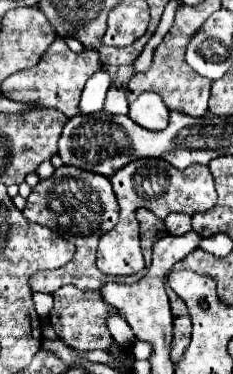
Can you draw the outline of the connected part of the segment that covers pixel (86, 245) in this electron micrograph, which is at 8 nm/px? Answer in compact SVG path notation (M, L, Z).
M65 165L55 169L55 173L49 179L39 181L33 187L31 195L27 197L23 217L33 221L33 223L39 223L39 225L45 225L45 227L57 231L61 237L65 237L67 241L71 241L77 247L77 253L75 253L73 261L69 261L65 267L55 269L55 271L39 271L29 279L31 289L33 291L43 291L43 293L55 293L61 285L75 285L77 289L97 291L107 281L135 283L141 277L145 277L145 273L151 265L151 247L153 247L153 243L159 237L165 235L163 221L159 221L149 209L139 209L137 211L137 221L139 221L139 237L141 237L141 251L143 251L143 257L145 257L145 269L141 269L135 275L117 275L117 277L113 277L113 275L109 277L109 275L101 273L95 265L95 251L97 251L99 237L117 225L119 205L117 205L115 193L113 193L111 183L109 183L107 177L101 177L97 173L87 173L83 169L77 169L77 167L65 167Z

